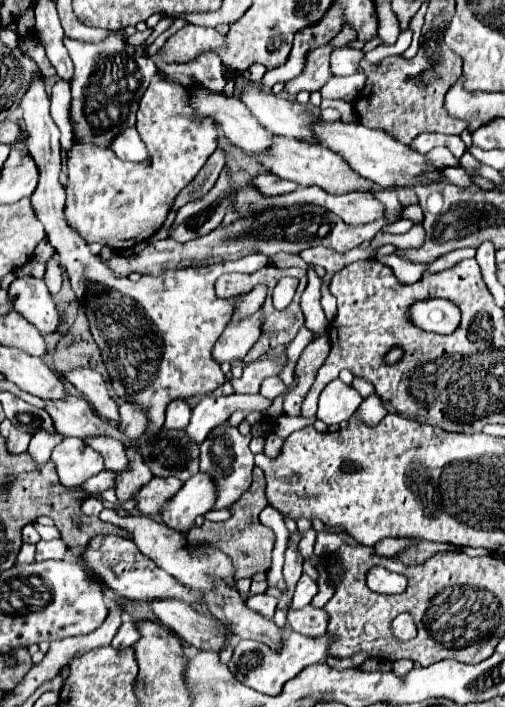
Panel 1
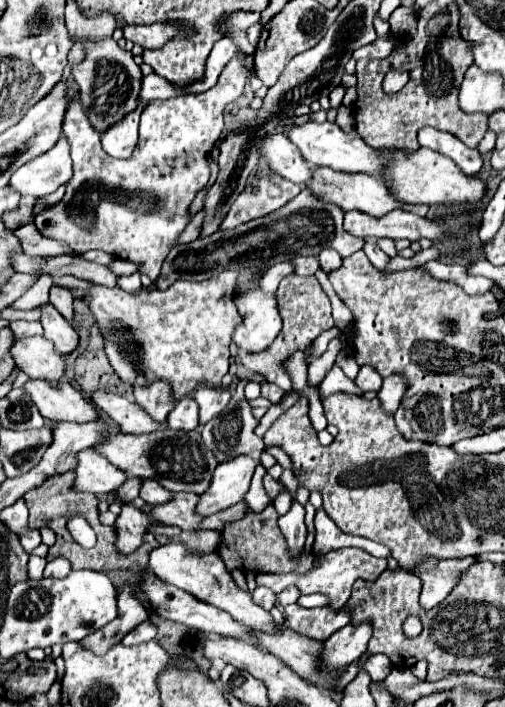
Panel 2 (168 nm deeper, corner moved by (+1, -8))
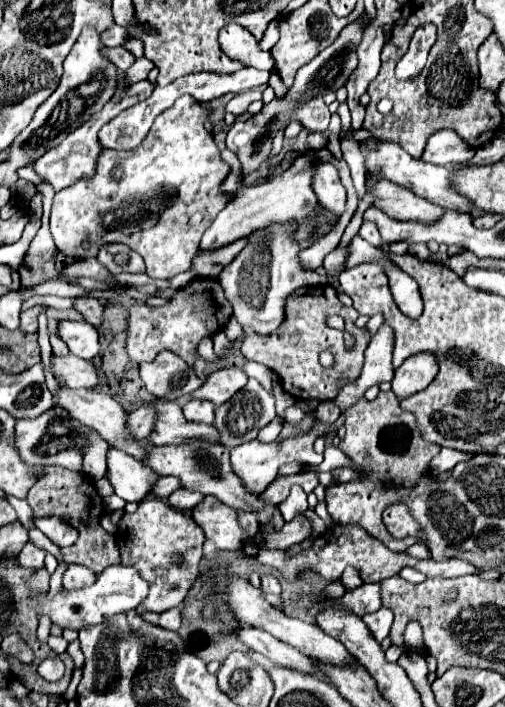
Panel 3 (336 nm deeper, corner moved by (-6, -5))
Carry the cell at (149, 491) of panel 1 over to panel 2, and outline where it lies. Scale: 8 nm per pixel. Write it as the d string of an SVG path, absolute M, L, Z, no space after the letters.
M179 492L179 494L175 494L175 498L171 502L153 506L151 516L161 524L179 526L185 532L199 532L203 516L197 516L197 512L195 512L197 500L199 500L197 494Z

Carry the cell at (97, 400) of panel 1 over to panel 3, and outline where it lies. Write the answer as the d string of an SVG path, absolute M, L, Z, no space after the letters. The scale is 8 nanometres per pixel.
M156 399L150 405L156 411L154 431L148 437L154 445L174 445L188 439L208 439L216 443L214 425L200 425L200 423L186 421L178 401Z

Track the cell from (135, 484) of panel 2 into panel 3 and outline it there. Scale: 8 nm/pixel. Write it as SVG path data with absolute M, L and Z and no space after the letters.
M160 477L152 487L152 495L158 497L160 501L164 501L168 497L168 493L172 493L178 487L180 487L180 481L176 481L176 477Z

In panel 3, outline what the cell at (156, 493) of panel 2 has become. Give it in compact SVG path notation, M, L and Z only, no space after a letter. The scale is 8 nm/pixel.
M176 489L174 493L170 493L168 503L174 509L192 509L192 507L196 507L196 503L200 503L200 499L202 499L200 493L192 493L192 491L186 491L186 489Z

